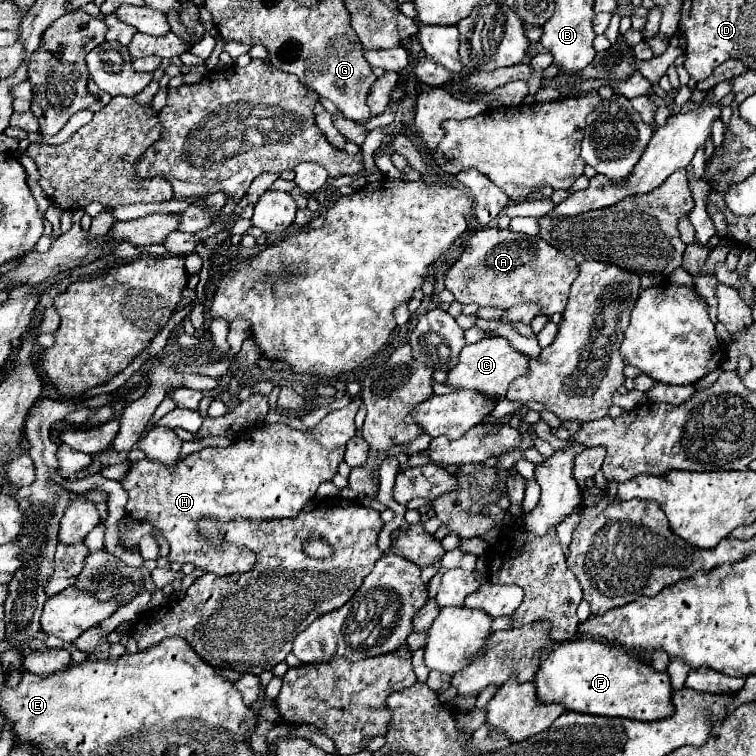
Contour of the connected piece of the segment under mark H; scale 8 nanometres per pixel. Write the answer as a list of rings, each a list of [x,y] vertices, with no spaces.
[[[352,399],[350,405],[338,411],[330,411],[316,427],[312,435],[304,435],[302,431],[290,429],[288,425],[264,425],[262,429],[252,429],[250,433],[242,435],[236,443],[226,449],[220,447],[206,447],[182,459],[174,469],[162,469],[162,465],[154,465],[150,459],[132,461],[126,475],[120,479],[124,491],[128,493],[126,515],[134,521],[148,521],[154,527],[162,529],[164,537],[170,543],[168,561],[178,563],[194,563],[210,573],[226,575],[226,573],[246,573],[256,563],[255,554],[246,547],[214,547],[202,535],[198,521],[202,519],[216,519],[216,521],[232,521],[232,519],[248,519],[248,521],[272,521],[282,517],[296,517],[300,509],[306,505],[308,499],[316,495],[320,483],[330,481],[338,473],[338,465],[344,459],[346,443],[354,437],[356,425],[354,415],[360,407],[362,399]]]

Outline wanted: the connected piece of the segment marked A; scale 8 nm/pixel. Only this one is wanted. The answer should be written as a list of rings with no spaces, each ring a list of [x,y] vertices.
[[[484,227],[470,237],[458,261],[446,271],[444,285],[462,305],[476,303],[480,307],[508,309],[518,303],[536,303],[542,313],[550,317],[566,309],[570,285],[578,273],[576,261],[564,257],[540,237],[512,233],[510,229]]]

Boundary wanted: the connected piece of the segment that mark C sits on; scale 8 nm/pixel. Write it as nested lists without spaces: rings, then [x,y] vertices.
[[[490,337],[478,343],[466,345],[458,357],[458,363],[448,371],[446,385],[454,389],[474,389],[490,399],[504,399],[508,385],[528,371],[528,357],[512,349],[512,345],[504,337]]]

